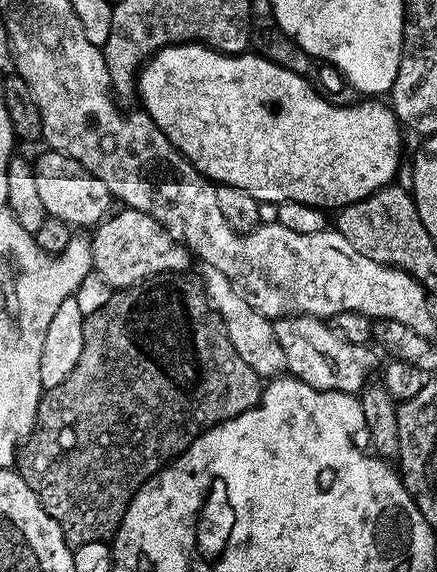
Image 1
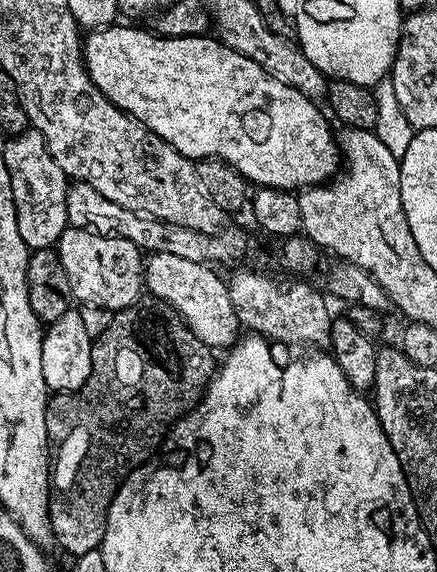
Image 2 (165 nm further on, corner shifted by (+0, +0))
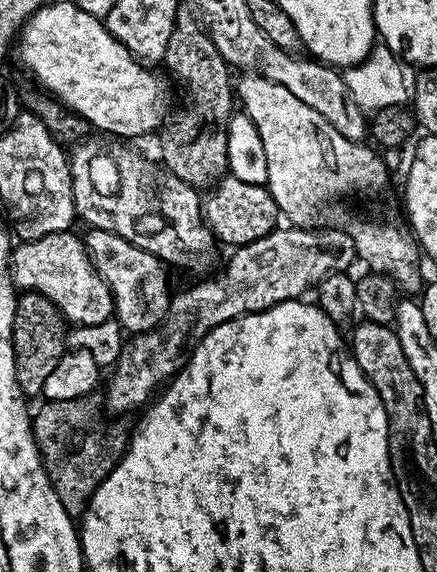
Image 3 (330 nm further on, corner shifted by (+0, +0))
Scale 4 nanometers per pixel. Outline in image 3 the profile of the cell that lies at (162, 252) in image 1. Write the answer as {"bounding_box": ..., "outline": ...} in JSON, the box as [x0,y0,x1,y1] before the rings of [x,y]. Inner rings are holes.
{"bounding_box":[10,230,113,326],"outline":[[[69,230],[46,234],[46,238],[17,243],[10,257],[12,282],[25,293],[49,300],[69,325],[94,326],[113,319],[112,291],[96,273],[96,268],[84,248],[83,239],[74,233],[75,231]]]}

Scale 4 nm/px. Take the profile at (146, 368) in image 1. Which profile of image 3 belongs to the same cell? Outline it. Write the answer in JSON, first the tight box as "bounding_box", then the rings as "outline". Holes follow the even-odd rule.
{"bounding_box":[32,395,129,518],"outline":[[[99,395],[83,396],[73,400],[44,400],[41,408],[35,409],[32,416],[32,432],[36,436],[36,444],[40,448],[40,455],[44,462],[44,469],[48,471],[48,477],[52,488],[58,494],[58,498],[64,503],[64,509],[73,518],[83,517],[85,508],[88,507],[88,500],[94,494],[94,490],[114,470],[114,466],[124,455],[129,433],[123,432],[120,428],[107,428],[104,425],[105,409],[102,407],[102,400]]]}

